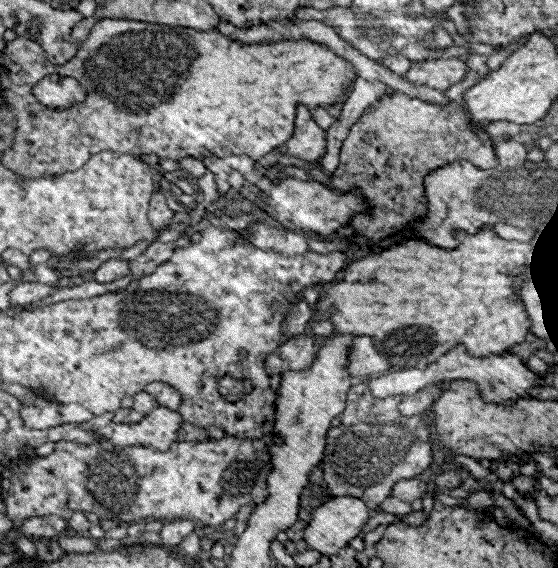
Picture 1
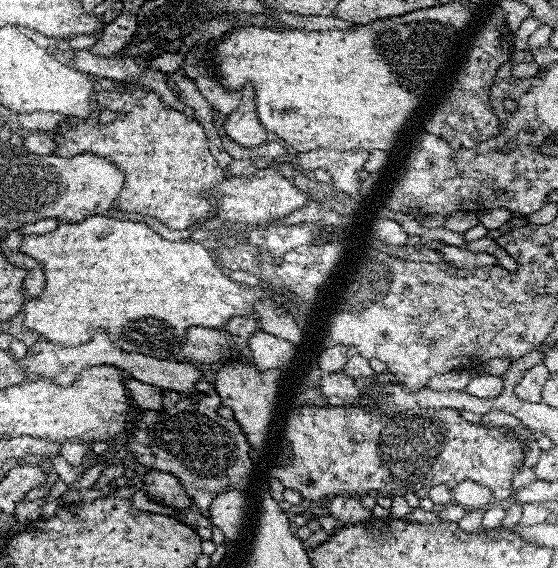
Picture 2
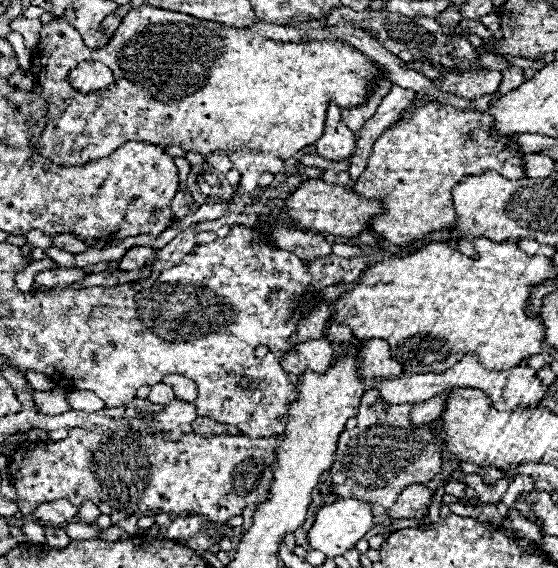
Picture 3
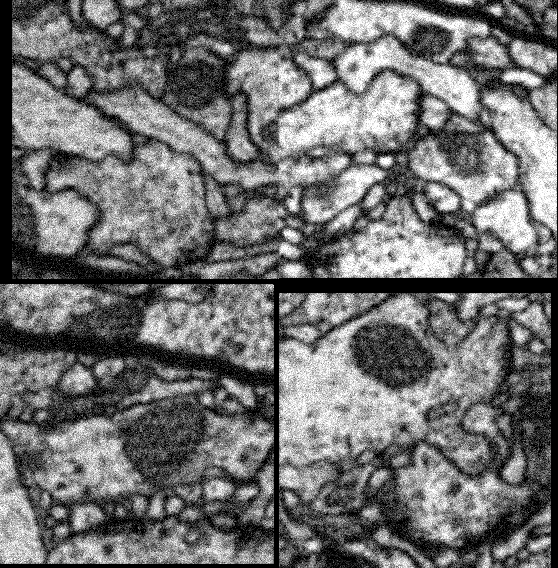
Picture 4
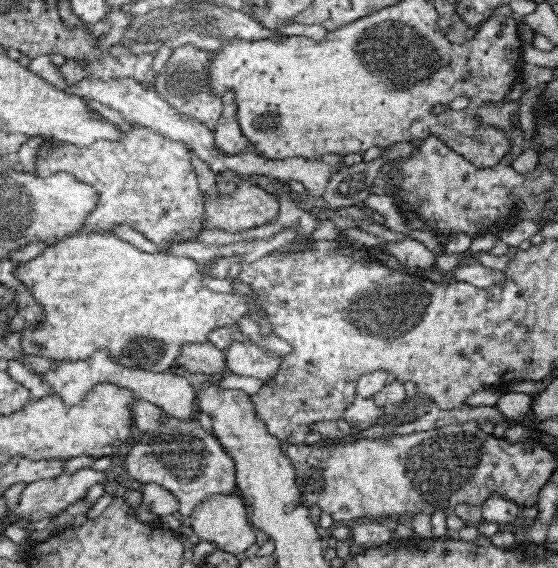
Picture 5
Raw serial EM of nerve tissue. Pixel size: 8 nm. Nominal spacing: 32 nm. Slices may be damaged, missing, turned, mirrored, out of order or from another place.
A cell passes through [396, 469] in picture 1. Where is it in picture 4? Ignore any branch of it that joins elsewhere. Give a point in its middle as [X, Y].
[472, 161]

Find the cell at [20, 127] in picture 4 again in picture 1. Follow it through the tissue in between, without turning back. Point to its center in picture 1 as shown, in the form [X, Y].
[521, 91]

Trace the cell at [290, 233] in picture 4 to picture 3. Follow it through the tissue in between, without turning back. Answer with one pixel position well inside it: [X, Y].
[530, 532]

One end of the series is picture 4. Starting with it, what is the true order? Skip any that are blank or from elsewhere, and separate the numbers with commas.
4, 5, 2, 3, 1

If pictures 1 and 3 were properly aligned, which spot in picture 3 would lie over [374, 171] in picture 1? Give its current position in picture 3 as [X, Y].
[402, 176]

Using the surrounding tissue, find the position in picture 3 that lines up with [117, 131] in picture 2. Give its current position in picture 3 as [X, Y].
[461, 149]

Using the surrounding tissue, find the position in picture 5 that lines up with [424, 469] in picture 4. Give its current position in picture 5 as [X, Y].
[435, 161]

